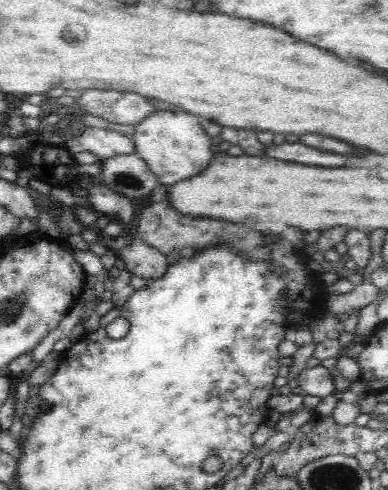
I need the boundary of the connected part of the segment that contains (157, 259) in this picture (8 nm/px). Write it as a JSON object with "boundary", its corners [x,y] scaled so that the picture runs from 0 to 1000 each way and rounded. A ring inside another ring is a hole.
{"boundary":[[[356,484],[338,498],[296,514],[314,527],[338,561],[353,561],[379,573],[423,565],[433,549],[428,522]]]}

